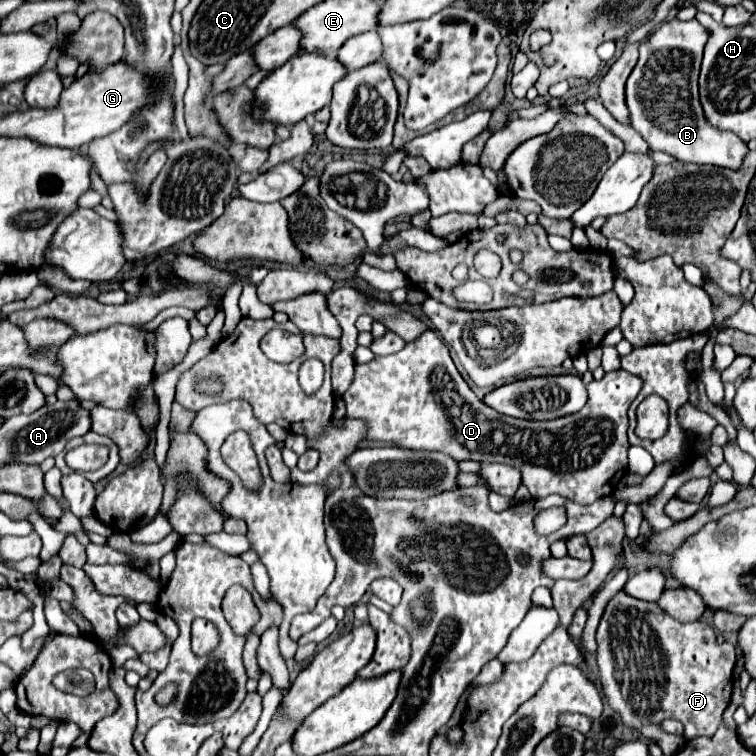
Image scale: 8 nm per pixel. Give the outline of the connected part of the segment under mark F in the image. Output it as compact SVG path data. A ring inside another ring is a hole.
M620 591L616 597L610 599L610 603L606 605L606 611L600 619L600 625L598 625L598 633L596 633L596 643L598 643L598 683L602 685L602 691L610 703L610 707L622 717L622 723L630 729L630 731L638 731L642 729L644 725L660 725L664 719L678 719L682 725L684 725L684 737L686 739L694 739L694 737L710 737L712 733L716 733L716 729L720 727L722 723L722 713L724 709L728 707L730 703L730 697L732 697L732 679L730 675L734 673L734 665L736 665L736 647L732 643L722 643L718 645L716 643L716 633L710 625L702 623L702 621L694 621L694 623L680 623L676 619L672 619L668 613L664 613L658 603L646 603L646 601L640 601L640 599L634 599L634 597L628 597L624 591Z

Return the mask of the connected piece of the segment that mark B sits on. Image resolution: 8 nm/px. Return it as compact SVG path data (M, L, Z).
M696 19L692 21L666 21L662 23L646 41L640 45L640 59L626 83L626 105L630 109L632 127L648 141L652 151L664 151L678 161L698 163L698 165L718 165L728 169L738 169L748 147L734 133L724 133L708 123L704 117L704 109L700 105L698 95L698 73L700 61L704 53L704 45L708 41L708 29L702 27Z

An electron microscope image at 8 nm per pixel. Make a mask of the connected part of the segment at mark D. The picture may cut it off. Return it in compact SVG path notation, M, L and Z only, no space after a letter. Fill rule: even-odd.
M424 331L418 339L406 343L402 351L394 355L378 355L370 363L356 365L354 381L340 399L346 405L348 419L362 419L366 423L368 441L392 441L402 449L440 451L456 457L456 461L472 459L478 463L506 463L520 469L522 483L530 489L534 499L558 493L580 505L588 505L594 499L616 491L628 469L628 407L640 393L642 383L640 377L630 375L624 369L610 371L604 373L600 381L588 385L588 403L578 413L554 421L514 419L484 405L458 373L444 341L434 331Z

